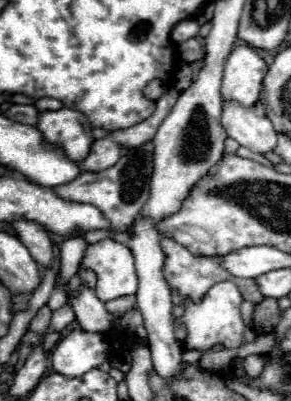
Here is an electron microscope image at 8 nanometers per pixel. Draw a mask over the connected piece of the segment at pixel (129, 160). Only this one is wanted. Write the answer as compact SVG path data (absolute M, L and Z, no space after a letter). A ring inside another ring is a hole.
M145 142L139 148L129 150L121 160L103 172L81 172L73 182L67 182L65 186L55 186L53 192L67 200L67 202L81 202L81 204L93 204L97 206L105 218L111 224L113 232L125 232L129 230L131 222L139 214L141 206L149 198L149 182L151 182L151 156L153 156L153 144Z

